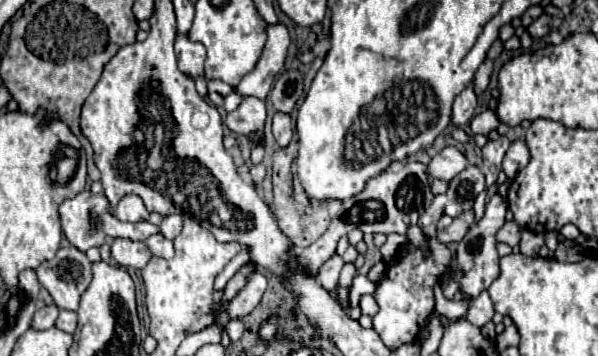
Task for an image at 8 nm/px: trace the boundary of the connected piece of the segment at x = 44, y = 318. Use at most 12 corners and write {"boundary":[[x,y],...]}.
{"boundary":[[55,304],[37,310],[33,330],[55,324],[59,308]]}

